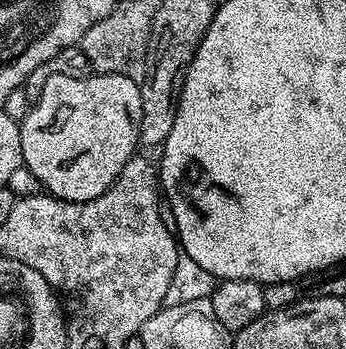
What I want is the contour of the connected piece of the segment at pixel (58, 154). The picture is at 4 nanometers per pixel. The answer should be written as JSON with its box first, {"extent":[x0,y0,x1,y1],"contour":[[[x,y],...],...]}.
{"extent":[19,73,143,203],"contour":[[[92,73],[92,75],[84,79],[78,79],[77,77],[49,77],[41,89],[39,98],[30,104],[27,115],[19,124],[23,166],[29,169],[29,173],[33,173],[33,177],[37,177],[40,188],[46,194],[53,195],[56,199],[64,199],[65,201],[73,201],[74,203],[93,201],[97,197],[101,197],[101,193],[105,193],[105,189],[109,189],[113,185],[113,181],[117,181],[121,169],[125,169],[127,162],[136,154],[135,147],[138,148],[140,146],[139,126],[141,125],[142,112],[143,93],[140,84],[129,77],[100,75],[98,73]]]}

